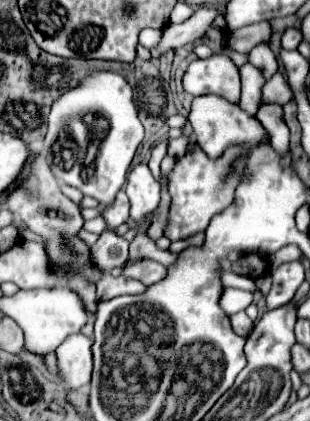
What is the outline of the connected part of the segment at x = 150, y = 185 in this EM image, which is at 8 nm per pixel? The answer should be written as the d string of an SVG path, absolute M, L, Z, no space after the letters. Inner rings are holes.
M140 163L130 171L128 183L126 183L124 189L126 189L128 199L132 203L130 217L136 223L142 221L146 215L150 215L160 203L160 185L152 177L146 163Z

